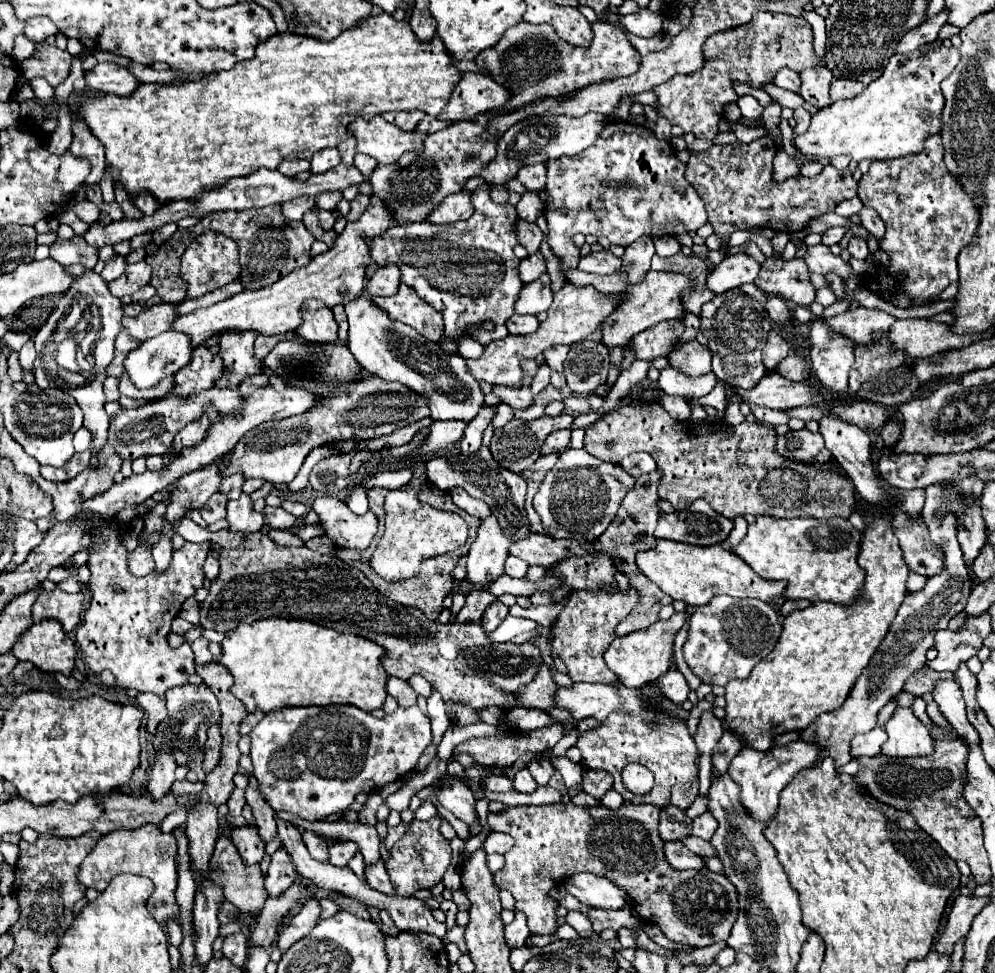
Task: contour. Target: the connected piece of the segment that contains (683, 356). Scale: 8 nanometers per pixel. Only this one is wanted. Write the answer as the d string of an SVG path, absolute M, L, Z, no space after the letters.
M697 340L683 344L679 350L671 352L667 358L673 368L677 368L689 378L697 378L697 376L713 372L711 370L711 350L707 346L701 346Z

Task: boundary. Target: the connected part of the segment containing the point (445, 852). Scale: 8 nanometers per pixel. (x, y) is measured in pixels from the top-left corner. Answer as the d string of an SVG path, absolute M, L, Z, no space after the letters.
M433 816L427 822L413 820L407 834L391 848L391 858L387 860L385 868L391 878L391 884L399 896L413 896L421 888L433 888L437 882L441 882L447 866L451 864L451 848L449 840L443 838L439 832L441 818Z

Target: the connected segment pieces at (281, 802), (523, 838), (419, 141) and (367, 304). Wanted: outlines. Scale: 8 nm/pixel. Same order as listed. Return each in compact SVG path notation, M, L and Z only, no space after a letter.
M331 704L327 708L315 708L315 706L307 706L307 708L281 708L281 710L273 710L273 712L267 712L263 716L263 720L253 728L251 732L251 760L253 760L253 766L255 766L255 772L253 776L257 778L259 782L259 790L261 794L265 796L267 804L271 804L271 808L275 812L291 812L303 820L311 820L311 822L319 822L321 818L325 816L331 816L331 814L343 814L353 802L355 802L355 796L361 794L361 792L379 792L385 784L389 782L395 782L397 778L403 778L409 770L415 768L421 752L427 748L427 744L431 744L431 722L429 718L421 712L421 708L415 704L411 708L397 708L391 716L383 716L383 718L375 718L371 716L369 712L363 712L361 708L355 708L353 704Z
M559 802L559 804L549 804L549 806L515 806L515 808L505 808L497 814L489 814L489 828L491 830L501 830L501 832L507 832L515 838L515 846L505 854L505 866L493 874L493 880L495 880L495 886L499 890L507 890L511 892L511 896L515 898L515 910L523 912L527 916L527 926L531 928L531 934L549 934L549 936L555 936L557 934L557 904L555 900L549 898L549 892L551 888L559 886L561 882L565 882L569 876L573 874L579 874L579 872L591 872L595 876L605 876L609 878L611 882L615 882L617 886L621 886L633 900L635 904L635 912L643 918L643 922L647 924L657 924L661 928L661 932L671 940L671 942L681 942L681 944L689 944L689 946L709 946L709 944L715 944L715 942L721 942L721 940L727 940L729 934L731 934L731 928L737 920L737 914L739 914L739 900L737 900L737 890L735 886L727 880L727 876L723 874L715 874L711 870L685 870L685 872L679 872L679 870L673 870L669 864L667 864L667 858L663 856L663 840L659 836L659 830L657 830L657 824L659 824L659 812L661 808L653 806L653 804L629 804L629 806L621 806L617 810L611 810L603 804L599 806L593 806L593 808L581 808L581 806L575 806L575 804L565 804L565 802Z
M381 116L371 120L359 118L349 124L349 132L357 140L357 152L375 158L379 164L393 164L409 150L423 150L425 140L425 134L403 132Z
M369 298L347 300L345 312L349 320L349 350L369 374L413 388L417 396L429 400L433 420L455 418L469 422L477 416L485 396L479 382L467 372L467 362L459 354L447 354L437 342L421 338L411 326L389 320L387 312L377 308Z

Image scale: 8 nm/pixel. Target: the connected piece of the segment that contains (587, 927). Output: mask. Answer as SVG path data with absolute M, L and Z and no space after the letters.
M579 910L567 914L567 924L571 924L579 934L591 934L591 918Z

